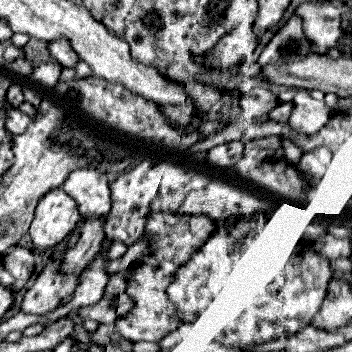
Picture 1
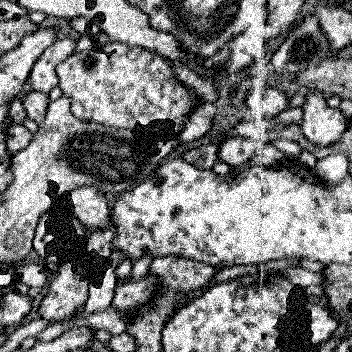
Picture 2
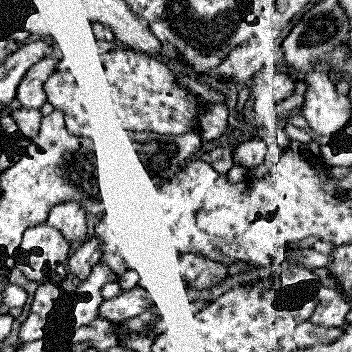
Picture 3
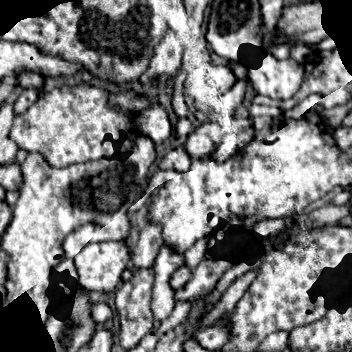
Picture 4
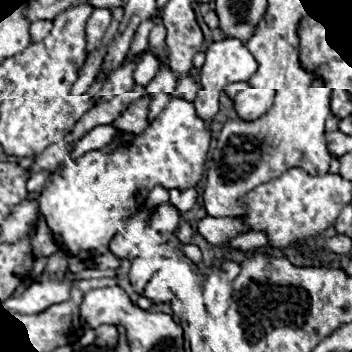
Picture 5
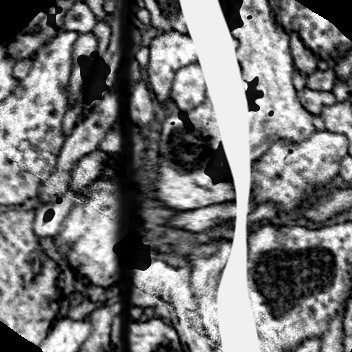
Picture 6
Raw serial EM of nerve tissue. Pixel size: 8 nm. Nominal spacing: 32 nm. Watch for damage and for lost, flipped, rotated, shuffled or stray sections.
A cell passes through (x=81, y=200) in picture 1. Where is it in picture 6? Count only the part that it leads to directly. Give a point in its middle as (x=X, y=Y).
(x=187, y=91)

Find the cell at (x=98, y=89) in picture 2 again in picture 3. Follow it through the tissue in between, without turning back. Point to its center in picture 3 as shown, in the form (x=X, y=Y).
(x=128, y=90)

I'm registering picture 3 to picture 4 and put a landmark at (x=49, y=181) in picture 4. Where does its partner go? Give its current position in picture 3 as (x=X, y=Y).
(x=62, y=143)

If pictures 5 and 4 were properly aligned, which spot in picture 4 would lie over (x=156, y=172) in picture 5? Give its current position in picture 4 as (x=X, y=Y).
(x=217, y=178)

